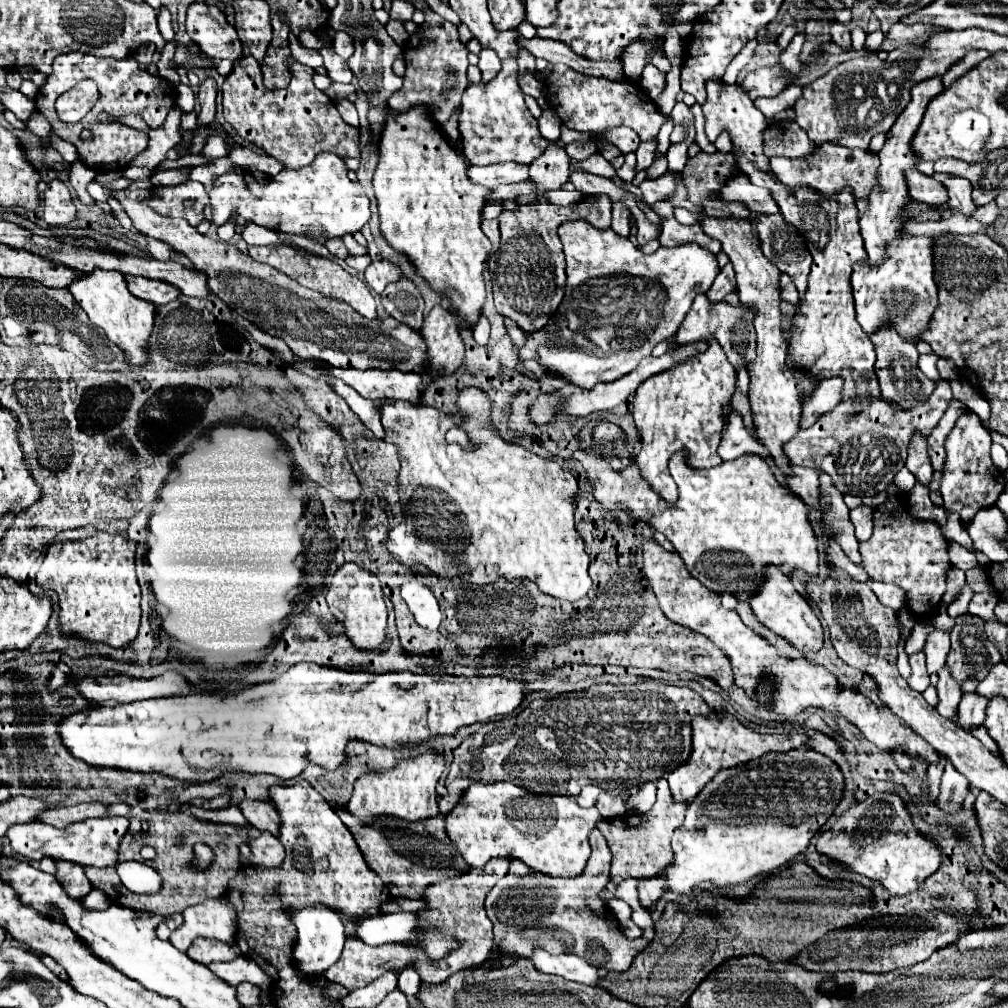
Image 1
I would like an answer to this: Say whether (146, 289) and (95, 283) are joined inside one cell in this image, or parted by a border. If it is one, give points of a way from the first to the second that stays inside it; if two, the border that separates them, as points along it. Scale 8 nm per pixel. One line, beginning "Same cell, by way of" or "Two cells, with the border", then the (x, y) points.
Two cells, with the border (123, 275), (123, 279), (126, 281), (132, 296), (140, 300), (147, 300), (157, 307)

